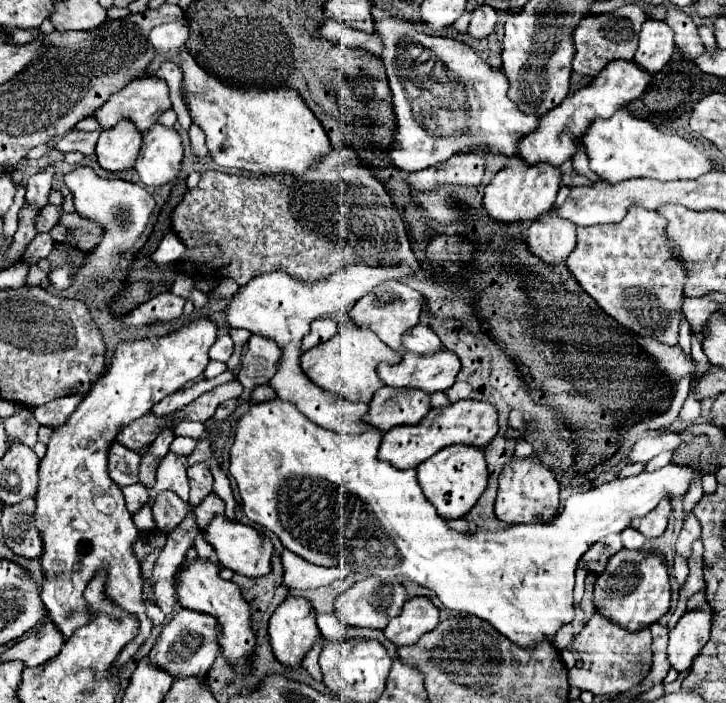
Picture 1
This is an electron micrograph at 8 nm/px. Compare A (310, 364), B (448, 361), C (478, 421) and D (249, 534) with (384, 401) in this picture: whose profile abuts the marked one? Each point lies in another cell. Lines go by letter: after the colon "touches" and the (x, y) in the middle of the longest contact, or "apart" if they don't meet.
A: touches (375, 391)
B: touches (408, 388)
C: touches (407, 424)
D: apart

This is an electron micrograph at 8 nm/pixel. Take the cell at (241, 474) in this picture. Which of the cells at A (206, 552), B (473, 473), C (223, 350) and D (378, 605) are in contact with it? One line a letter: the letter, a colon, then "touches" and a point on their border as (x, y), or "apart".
A: apart
B: touches (427, 498)
C: apart
D: touches (382, 578)

